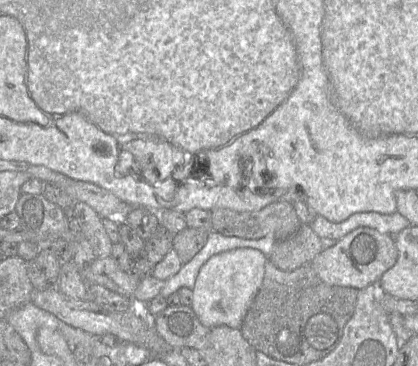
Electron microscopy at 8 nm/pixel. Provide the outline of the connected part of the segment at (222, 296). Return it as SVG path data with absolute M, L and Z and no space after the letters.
M238 248L212 256L200 268L194 288L191 309L207 327L227 326L240 329L264 277L268 257L253 248Z

